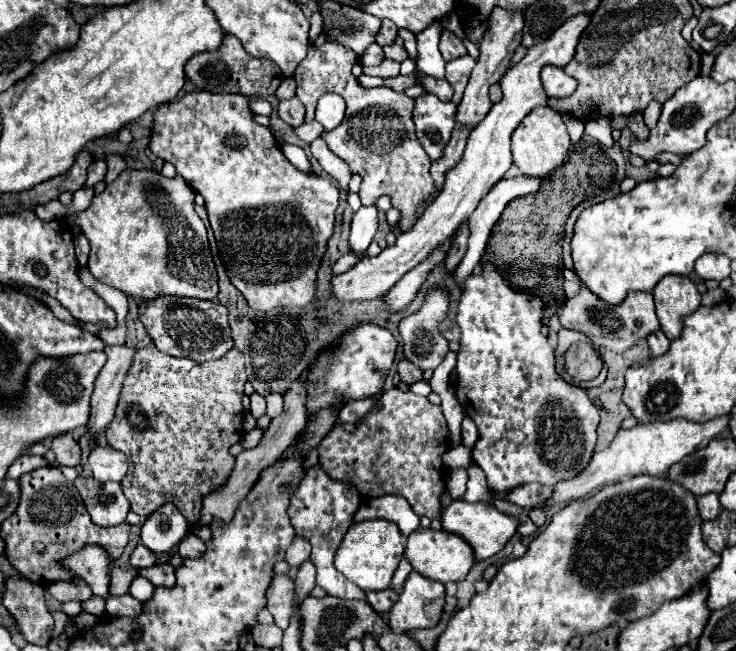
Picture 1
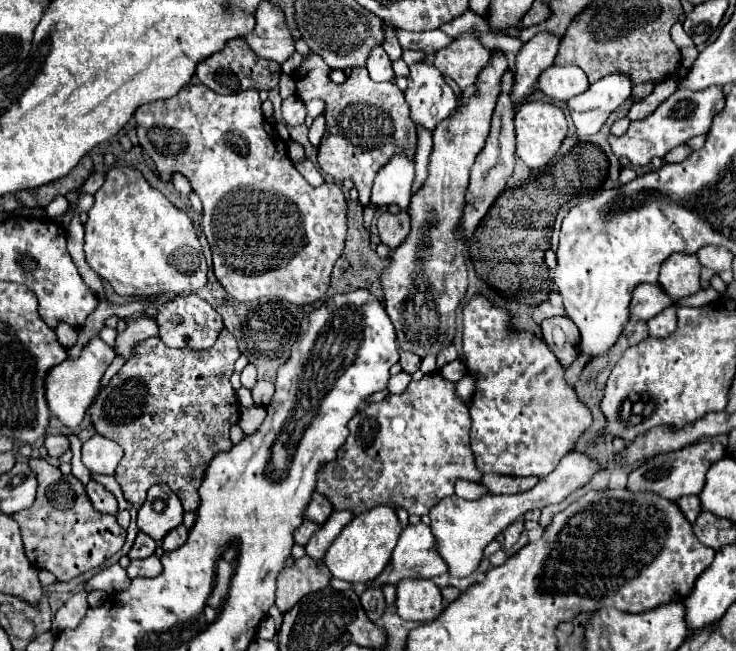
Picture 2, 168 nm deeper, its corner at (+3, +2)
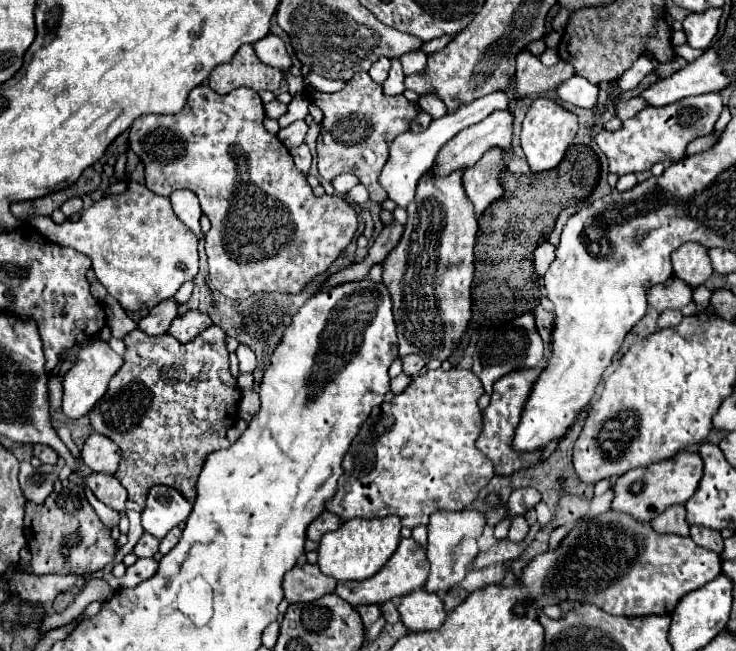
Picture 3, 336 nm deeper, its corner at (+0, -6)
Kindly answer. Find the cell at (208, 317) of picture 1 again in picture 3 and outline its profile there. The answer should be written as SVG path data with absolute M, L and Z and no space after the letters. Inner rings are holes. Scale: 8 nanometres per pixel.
M187 310L171 322L169 334L179 342L191 342L191 338L197 338L197 334L207 330L207 326L213 326L213 320L207 314L199 310Z

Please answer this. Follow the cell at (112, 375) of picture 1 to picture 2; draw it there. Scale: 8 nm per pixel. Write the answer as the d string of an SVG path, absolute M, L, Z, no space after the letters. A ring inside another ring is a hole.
M138 316L138 318L132 318L128 320L128 328L118 334L116 338L116 346L114 350L118 354L122 354L124 358L130 358L132 354L132 346L144 338L150 338L150 336L156 336L158 334L158 324L152 316Z

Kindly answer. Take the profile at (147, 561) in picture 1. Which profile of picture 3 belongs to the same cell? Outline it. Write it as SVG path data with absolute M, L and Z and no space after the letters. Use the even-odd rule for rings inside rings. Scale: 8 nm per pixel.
M145 532L145 534L139 538L133 554L135 554L137 558L153 558L155 552L157 552L157 548L159 548L159 540L157 540L155 536L151 536L151 534Z

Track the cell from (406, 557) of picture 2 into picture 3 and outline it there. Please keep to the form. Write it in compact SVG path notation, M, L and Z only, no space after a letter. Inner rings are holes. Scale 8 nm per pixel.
M403 538L399 542L399 548L395 554L389 558L389 562L379 570L373 578L367 578L363 582L337 582L335 592L347 600L351 606L361 606L361 604L383 604L395 596L403 596L407 592L423 588L423 582L427 582L427 554L425 548L415 542L413 538Z

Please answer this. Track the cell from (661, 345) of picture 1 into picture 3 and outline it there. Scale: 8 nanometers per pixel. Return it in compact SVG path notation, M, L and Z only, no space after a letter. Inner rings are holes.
M665 310L659 320L657 320L657 328L671 328L671 326L679 326L683 314L679 310Z

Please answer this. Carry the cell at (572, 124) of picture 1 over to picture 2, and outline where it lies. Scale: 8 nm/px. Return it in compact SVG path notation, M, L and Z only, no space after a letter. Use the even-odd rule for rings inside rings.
M540 32L530 42L524 44L520 54L516 56L516 66L514 66L516 82L514 82L512 100L516 104L524 104L530 98L530 94L536 90L540 72L544 72L554 64L558 44L560 38L550 32Z

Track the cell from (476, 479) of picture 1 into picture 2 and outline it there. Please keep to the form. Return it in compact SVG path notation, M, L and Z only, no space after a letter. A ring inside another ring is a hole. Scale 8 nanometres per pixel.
M484 474L480 480L492 494L518 494L530 490L538 478L528 476L528 478L516 478L516 476L500 476L500 474Z

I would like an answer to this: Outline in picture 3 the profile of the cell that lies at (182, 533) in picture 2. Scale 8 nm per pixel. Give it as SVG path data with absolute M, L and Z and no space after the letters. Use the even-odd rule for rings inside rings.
M173 528L163 540L161 540L161 546L159 546L159 552L161 554L167 554L167 552L171 552L171 548L179 542L179 538L181 538L181 528Z

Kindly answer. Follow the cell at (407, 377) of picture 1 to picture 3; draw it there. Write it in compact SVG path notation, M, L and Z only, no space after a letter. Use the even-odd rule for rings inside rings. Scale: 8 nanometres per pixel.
M415 354L403 356L401 362L403 362L403 372L405 372L407 376L417 376L419 370L425 366L425 360L419 358L419 356L415 356Z

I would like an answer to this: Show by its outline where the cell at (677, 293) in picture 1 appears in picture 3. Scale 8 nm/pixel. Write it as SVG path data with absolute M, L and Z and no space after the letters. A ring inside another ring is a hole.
M687 242L673 252L671 264L673 264L673 274L679 280L687 282L691 288L701 286L713 274L707 248L693 242Z

